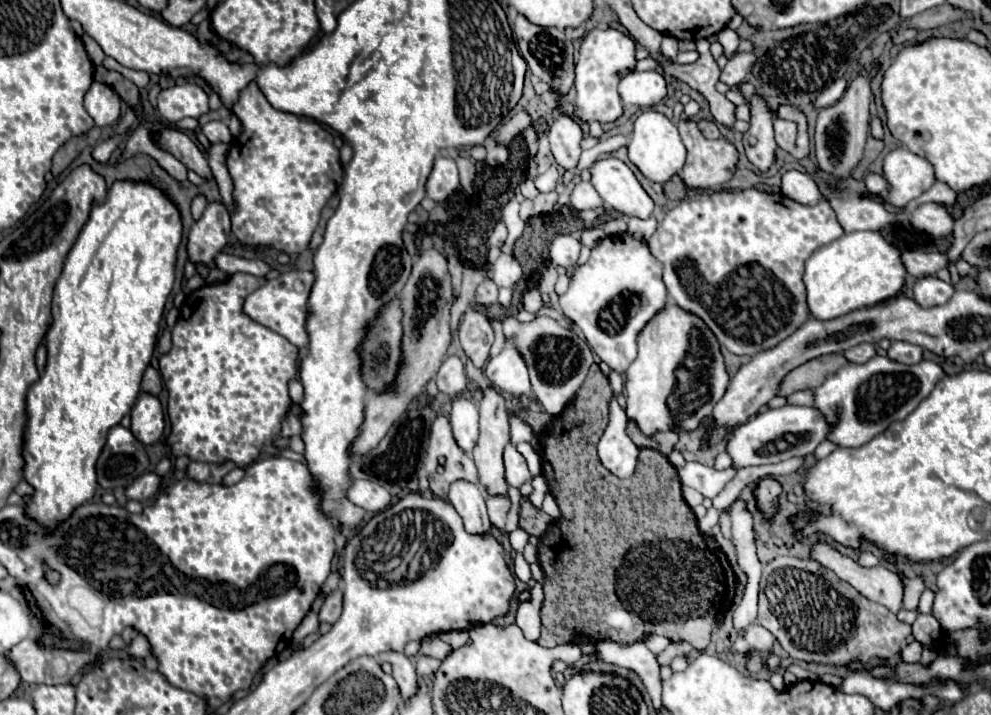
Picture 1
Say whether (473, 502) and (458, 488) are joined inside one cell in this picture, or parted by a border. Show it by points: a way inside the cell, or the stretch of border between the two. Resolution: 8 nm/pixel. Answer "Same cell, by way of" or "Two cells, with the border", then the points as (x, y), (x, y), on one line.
Same cell, by way of (465, 495)

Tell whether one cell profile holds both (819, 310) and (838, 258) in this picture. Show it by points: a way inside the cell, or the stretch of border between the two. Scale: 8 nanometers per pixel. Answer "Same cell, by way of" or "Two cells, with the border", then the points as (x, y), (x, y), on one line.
Same cell, by way of (820, 309), (826, 292)

